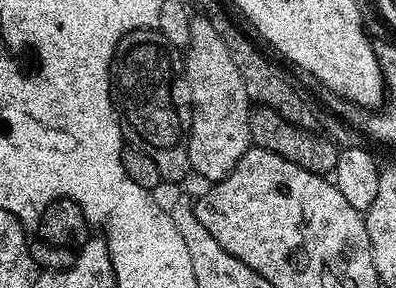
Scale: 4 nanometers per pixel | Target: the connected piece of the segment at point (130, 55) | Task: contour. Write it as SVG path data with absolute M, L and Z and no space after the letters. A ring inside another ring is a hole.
M157 28L137 29L120 39L114 48L114 60L110 62L110 92L114 98L114 107L118 111L118 121L122 124L122 136L127 146L144 151L156 163L162 181L182 181L186 173L191 172L188 151L186 150L187 130L178 122L178 113L174 110L174 101L170 98L170 61L166 58L167 42Z

